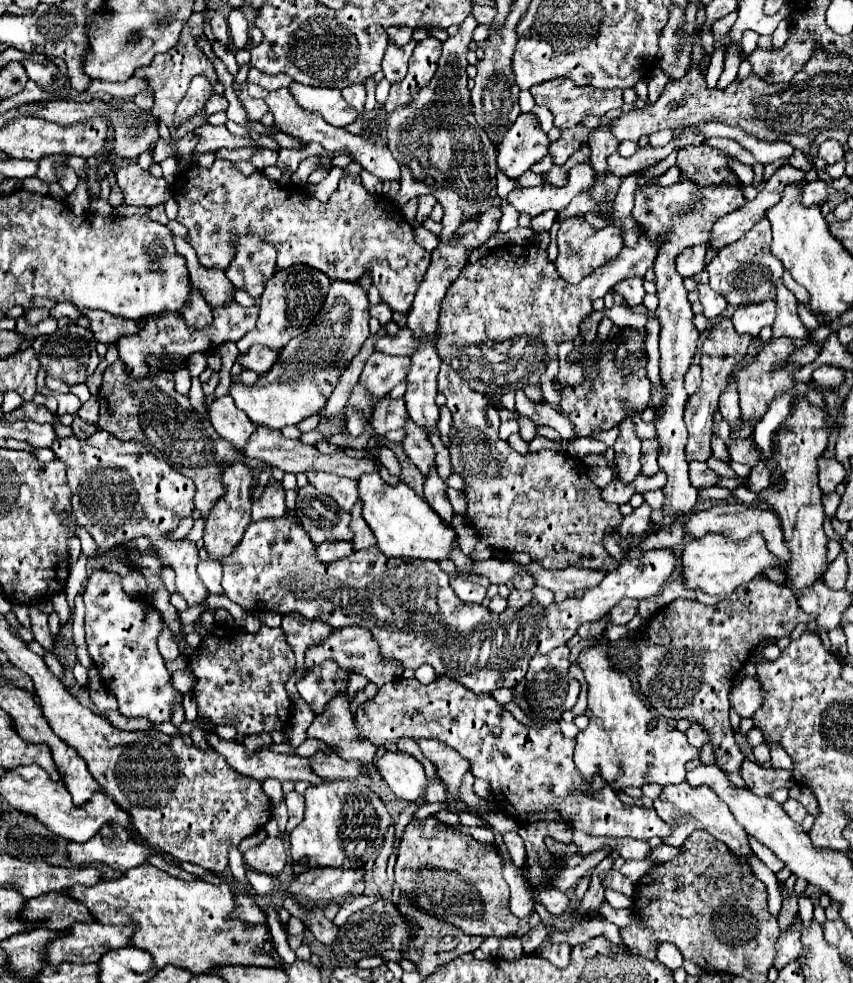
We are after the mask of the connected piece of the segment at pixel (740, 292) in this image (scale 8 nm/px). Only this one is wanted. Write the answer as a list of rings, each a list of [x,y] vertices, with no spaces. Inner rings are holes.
[[[762,216],[750,232],[744,234],[744,238],[724,246],[718,256],[708,264],[708,274],[710,274],[710,286],[720,292],[728,304],[732,306],[748,306],[748,304],[758,304],[762,300],[772,298],[772,292],[776,290],[776,282],[784,274],[784,266],[776,256],[770,252],[770,222],[766,216]]]

